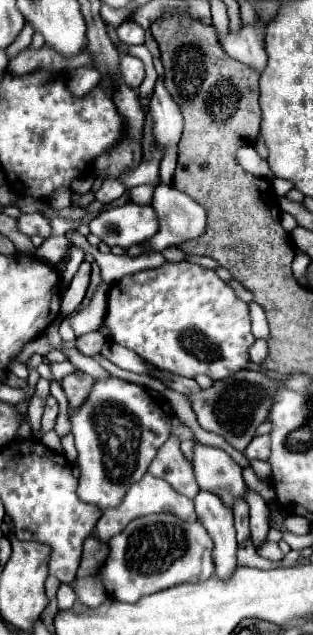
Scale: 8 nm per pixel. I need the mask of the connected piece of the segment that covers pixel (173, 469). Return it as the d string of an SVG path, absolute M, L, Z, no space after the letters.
M171 435L165 441L165 445L161 445L157 457L149 465L149 473L159 479L165 479L177 493L189 499L193 499L199 491L199 485L193 475L193 467L179 449L177 435Z

